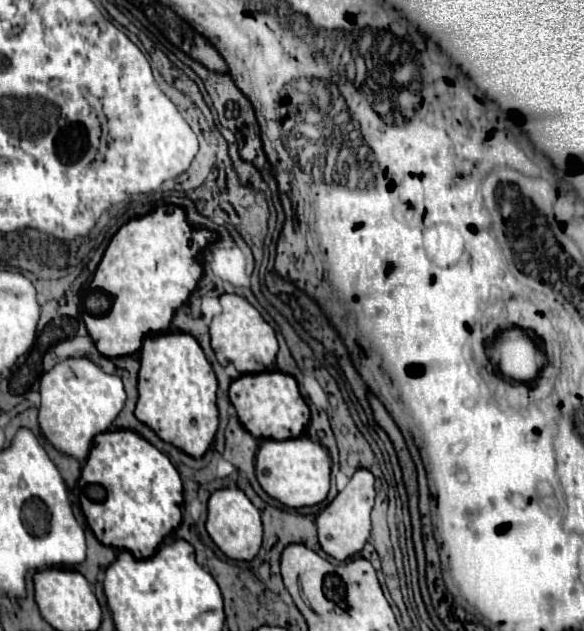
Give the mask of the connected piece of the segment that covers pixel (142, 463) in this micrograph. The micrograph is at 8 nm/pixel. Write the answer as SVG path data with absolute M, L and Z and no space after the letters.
M114 430L114 432L102 432L94 438L94 446L90 450L90 456L82 468L82 476L78 480L80 486L80 504L82 512L86 516L88 526L92 528L94 536L112 548L128 550L138 560L150 558L160 542L180 526L182 516L182 480L174 464L156 450L148 440L138 436L132 430Z

